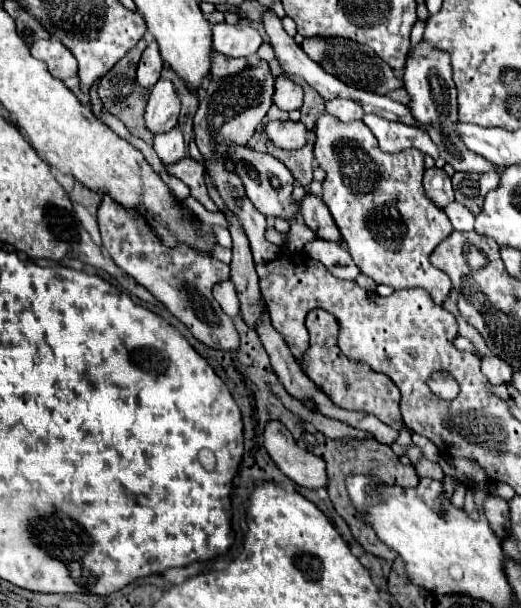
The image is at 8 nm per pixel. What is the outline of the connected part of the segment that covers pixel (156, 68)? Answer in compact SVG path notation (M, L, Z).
M151 42L145 48L145 52L141 56L141 62L137 66L137 82L143 88L151 88L161 78L161 68L163 68L163 60L161 60L159 48L157 48L155 42Z

